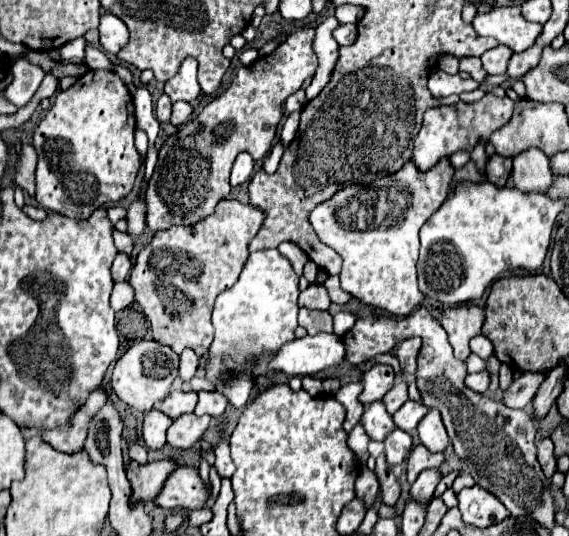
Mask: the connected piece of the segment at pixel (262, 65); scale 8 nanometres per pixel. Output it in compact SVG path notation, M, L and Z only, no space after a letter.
M302 28L286 36L286 40L264 58L258 58L250 66L242 66L232 80L230 88L218 98L208 102L202 112L188 124L184 124L176 134L172 134L158 152L158 164L146 190L146 200L150 200L148 228L152 232L168 230L174 224L194 224L216 210L216 204L230 194L230 170L240 152L250 152L254 158L262 158L270 152L272 140L276 136L276 126L282 116L282 106L290 94L302 88L306 78L312 78L318 68L318 56L312 50L314 28Z

